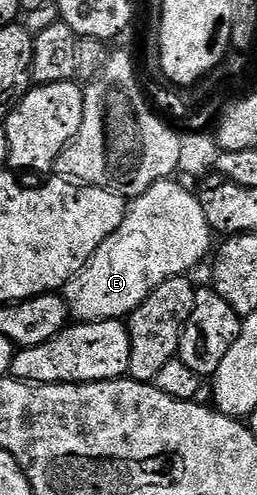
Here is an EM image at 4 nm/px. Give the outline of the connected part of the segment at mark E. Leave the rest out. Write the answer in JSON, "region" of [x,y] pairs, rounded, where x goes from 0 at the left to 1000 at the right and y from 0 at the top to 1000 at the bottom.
{"region":[[[677,362],[630,364],[580,384],[506,406],[494,436],[455,457],[455,465],[409,489],[393,489],[385,503],[331,529],[331,537],[237,586],[237,596],[261,608],[265,632],[311,655],[358,655],[397,646],[479,646],[611,586],[611,578],[681,558],[728,558],[739,541],[759,541],[825,507],[821,483],[829,471],[813,448],[798,440],[798,424],[782,424],[782,408],[755,386],[743,388],[704,374],[681,372]]]}

